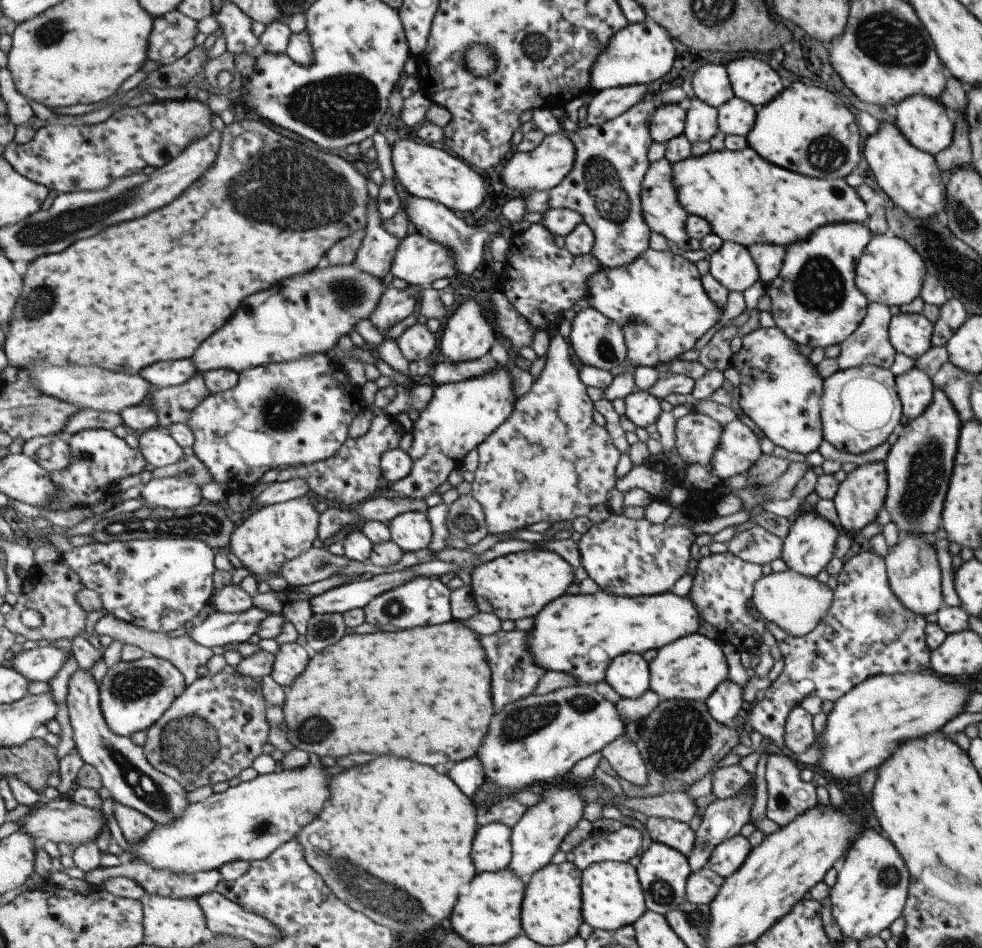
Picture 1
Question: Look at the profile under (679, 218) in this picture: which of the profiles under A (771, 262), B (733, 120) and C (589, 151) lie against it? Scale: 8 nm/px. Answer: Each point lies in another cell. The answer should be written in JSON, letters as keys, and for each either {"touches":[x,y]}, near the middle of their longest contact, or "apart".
{"A":"apart","B":"apart","C":{"touches":[639,200]}}

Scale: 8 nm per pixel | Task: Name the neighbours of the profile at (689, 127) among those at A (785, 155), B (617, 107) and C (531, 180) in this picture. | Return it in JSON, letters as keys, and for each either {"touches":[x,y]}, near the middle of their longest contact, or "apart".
{"A":"apart","B":"apart","C":"apart"}

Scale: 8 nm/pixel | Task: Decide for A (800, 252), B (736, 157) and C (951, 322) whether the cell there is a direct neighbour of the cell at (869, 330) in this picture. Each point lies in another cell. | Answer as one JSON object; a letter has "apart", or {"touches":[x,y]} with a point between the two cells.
{"A":{"touches":[856,326]},"B":"apart","C":"apart"}

